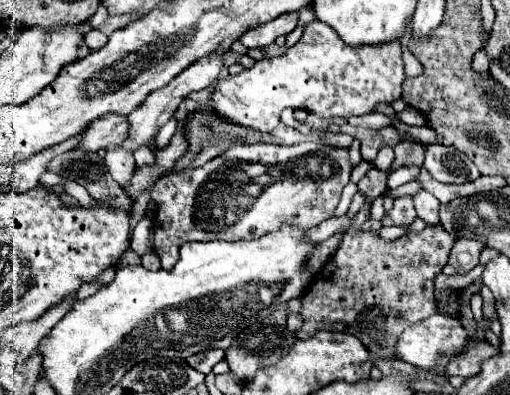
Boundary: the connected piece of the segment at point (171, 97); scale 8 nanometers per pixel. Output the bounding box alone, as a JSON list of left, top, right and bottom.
[121,51,223,153]

